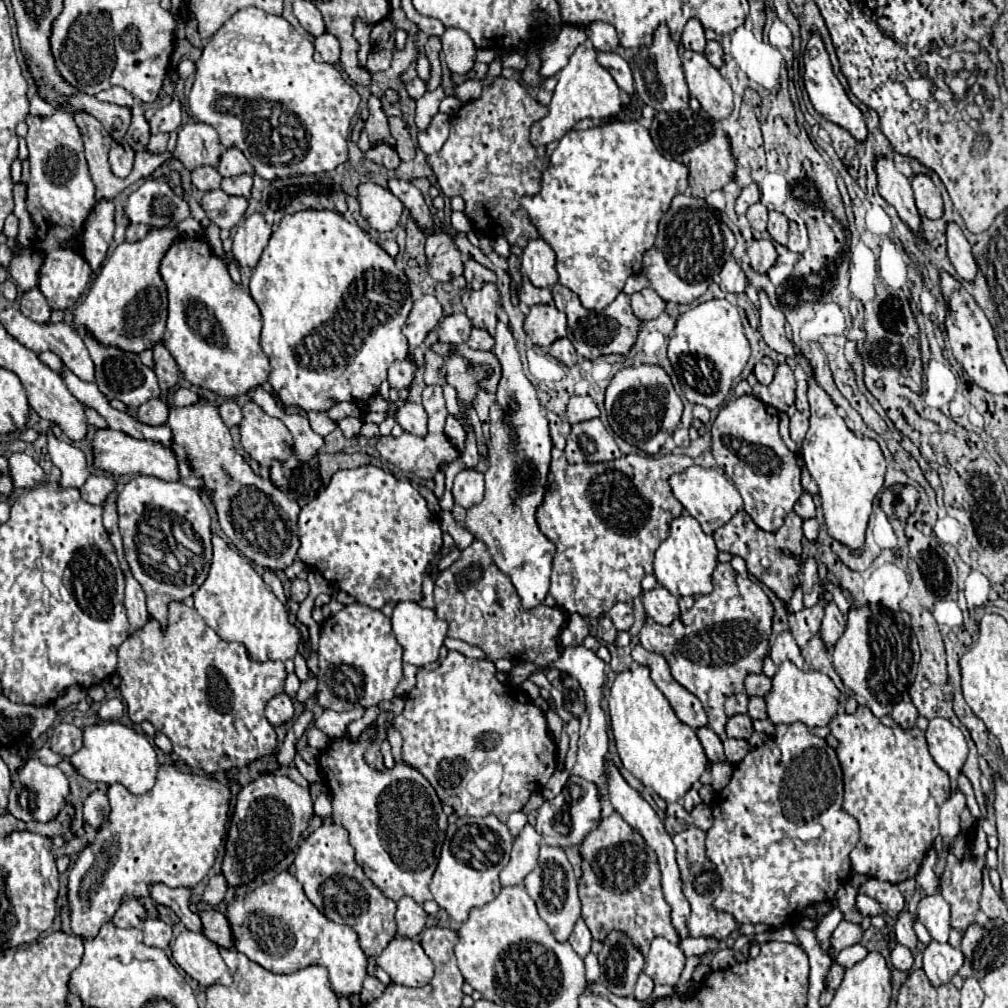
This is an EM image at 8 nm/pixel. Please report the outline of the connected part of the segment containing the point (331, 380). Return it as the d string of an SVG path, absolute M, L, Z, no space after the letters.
M299 211L293 215L285 215L279 223L279 229L273 231L269 245L265 247L257 267L253 269L251 275L251 297L253 301L259 305L261 315L263 315L263 331L261 331L261 347L265 351L265 355L271 361L271 375L269 375L269 383L273 385L273 389L277 391L279 399L287 405L287 407L301 407L303 411L325 411L333 405L333 401L353 401L353 403L361 403L367 401L371 395L375 395L379 391L381 381L387 379L387 369L393 361L397 359L405 359L409 349L407 349L407 339L401 333L407 315L411 311L411 291L407 285L407 275L405 271L401 271L395 261L377 245L373 243L365 231L357 225L357 223L349 223L341 213L335 211Z

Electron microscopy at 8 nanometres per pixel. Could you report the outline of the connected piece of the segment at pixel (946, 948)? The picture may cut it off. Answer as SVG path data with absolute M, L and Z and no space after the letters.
M931 941L923 953L923 971L935 987L949 983L951 977L961 969L961 965L961 949L953 949L949 943Z

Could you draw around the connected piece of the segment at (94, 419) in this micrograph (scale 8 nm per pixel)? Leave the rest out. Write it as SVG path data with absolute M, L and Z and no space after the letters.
M85 405L85 417L87 417L87 423L93 425L93 427L97 427L97 429L105 429L107 427L105 419L99 413L95 413L95 409L91 409L87 405Z

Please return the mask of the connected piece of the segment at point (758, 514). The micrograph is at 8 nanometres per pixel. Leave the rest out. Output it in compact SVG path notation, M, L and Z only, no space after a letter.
M741 395L731 399L711 425L711 449L717 465L733 479L751 519L771 533L783 525L785 515L803 493L801 469L795 455L781 441L777 423L777 409L763 405L753 395Z

